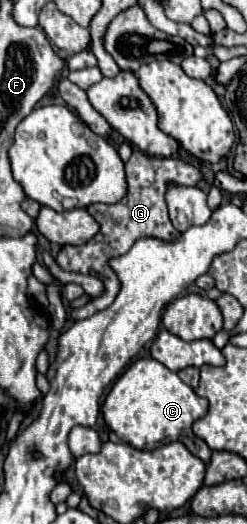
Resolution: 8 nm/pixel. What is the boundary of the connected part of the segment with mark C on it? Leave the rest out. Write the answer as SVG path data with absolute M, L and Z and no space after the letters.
M140 358L132 362L114 382L102 406L106 424L124 444L134 446L136 450L152 450L178 440L196 452L202 460L206 460L206 454L212 452L202 438L192 434L192 424L206 412L208 400L196 396L196 392L184 384L176 372L168 370L154 358Z

